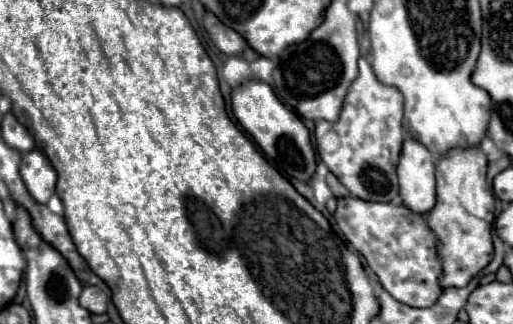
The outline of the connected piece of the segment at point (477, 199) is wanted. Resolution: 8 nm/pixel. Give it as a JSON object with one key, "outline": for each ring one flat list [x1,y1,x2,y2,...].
{"outline":[[452,149,436,161,436,205,426,215,426,223,436,237,438,257,442,261,440,287,466,287,494,257,492,223,494,223,494,191,486,183,486,157,474,149]]}

